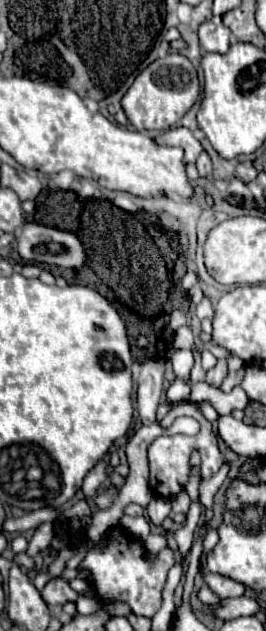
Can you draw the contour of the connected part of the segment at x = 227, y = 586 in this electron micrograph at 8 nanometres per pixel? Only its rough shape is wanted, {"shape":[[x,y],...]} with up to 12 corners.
{"shape":[[205,572],[207,586],[221,598],[243,596],[245,586]]}

